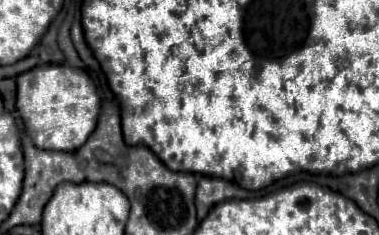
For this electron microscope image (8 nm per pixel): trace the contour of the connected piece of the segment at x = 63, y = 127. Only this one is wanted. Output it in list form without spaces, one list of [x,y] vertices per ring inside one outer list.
[[[41,64],[17,76],[17,110],[37,148],[73,152],[93,134],[99,120],[101,100],[85,70],[65,64]]]

